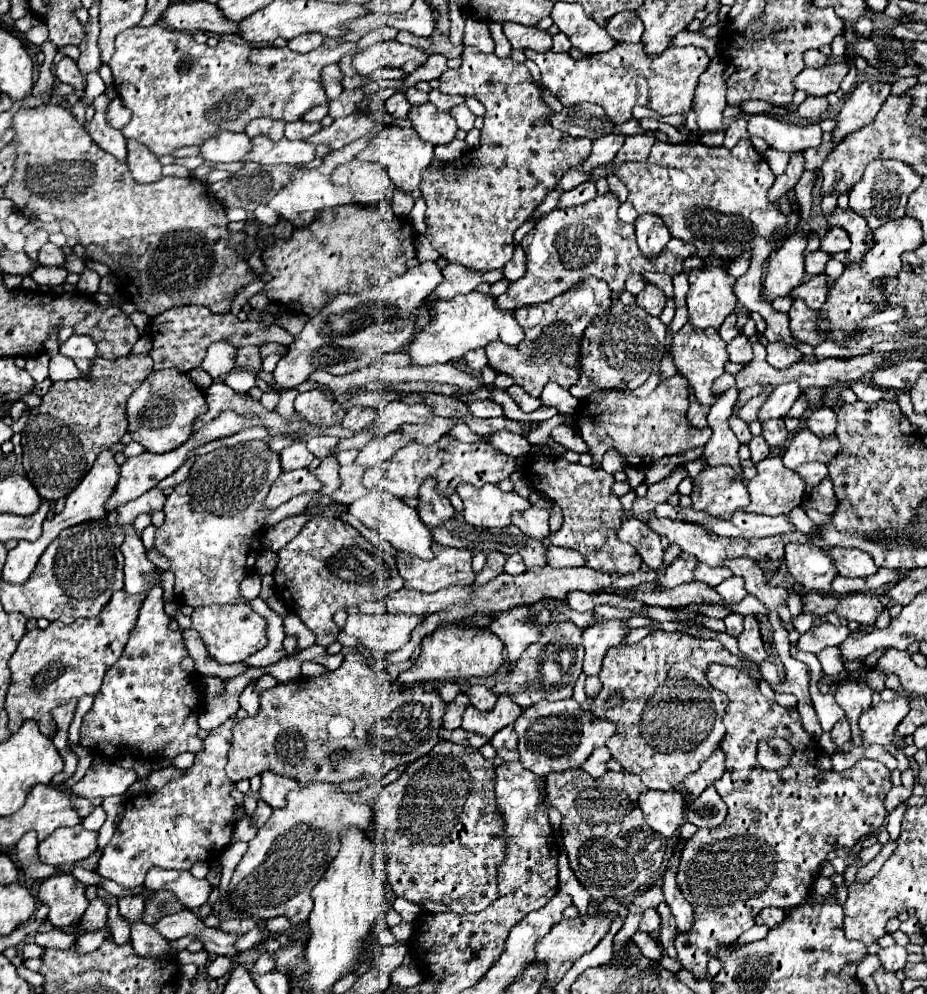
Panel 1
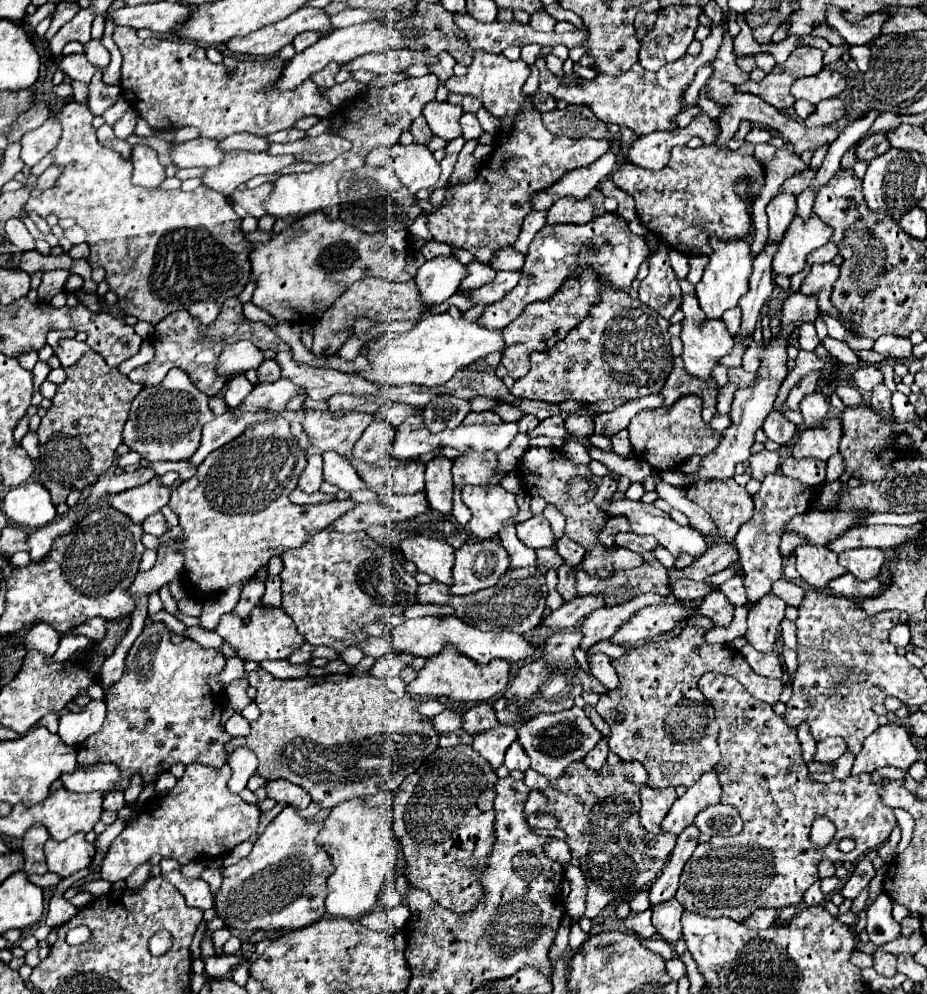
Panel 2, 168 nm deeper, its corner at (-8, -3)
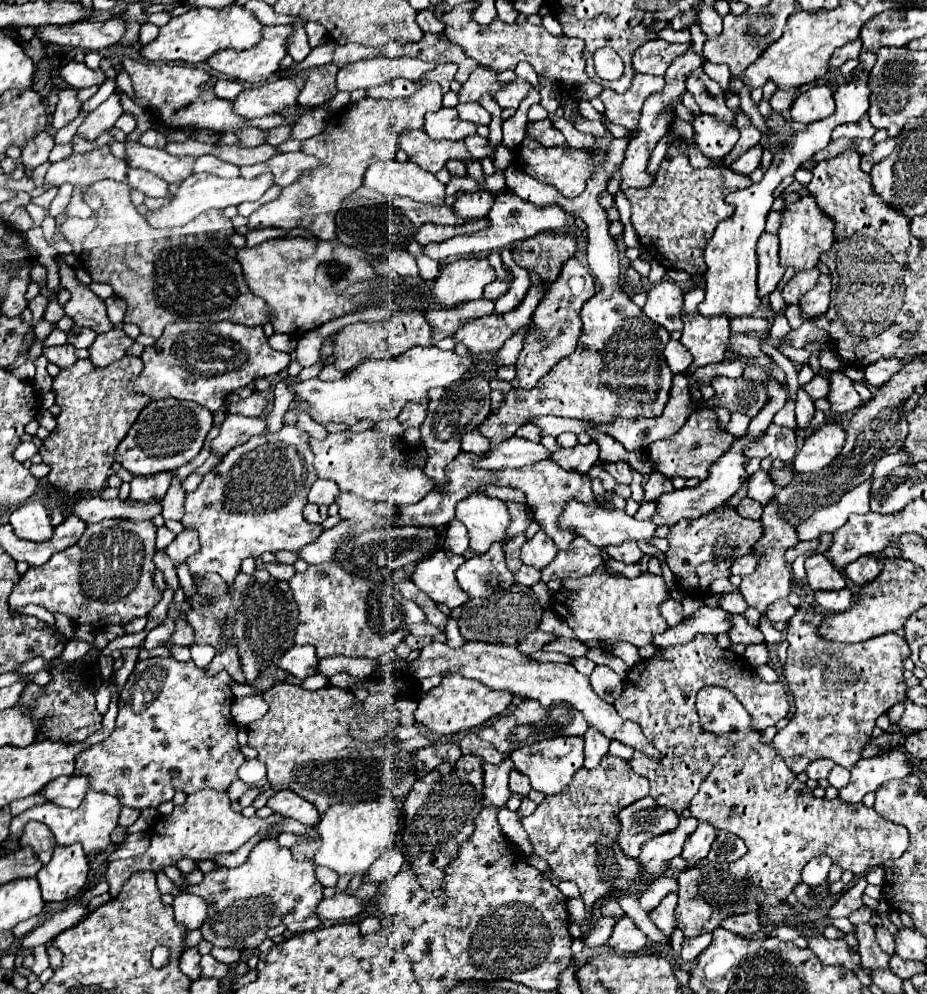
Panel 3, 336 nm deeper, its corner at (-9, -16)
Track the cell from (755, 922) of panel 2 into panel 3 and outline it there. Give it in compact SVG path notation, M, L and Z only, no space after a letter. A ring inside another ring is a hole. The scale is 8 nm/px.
M738 914L738 916L728 916L722 922L722 928L738 934L738 936L746 936L746 938L754 938L756 934L760 934L762 924L758 914Z

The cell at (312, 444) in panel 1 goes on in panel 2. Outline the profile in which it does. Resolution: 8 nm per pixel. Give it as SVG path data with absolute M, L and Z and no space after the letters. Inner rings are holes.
M327 451L323 453L323 475L325 475L325 481L343 489L343 491L359 491L359 489L365 489L365 483L361 481L361 477L357 475L357 471L351 467L349 461L341 459L337 453L333 451Z

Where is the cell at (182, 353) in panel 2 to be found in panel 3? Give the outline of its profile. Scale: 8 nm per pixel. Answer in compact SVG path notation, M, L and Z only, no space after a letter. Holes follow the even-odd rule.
M230 320L212 324L170 324L152 346L144 348L140 358L144 370L134 382L134 392L142 392L152 400L164 396L194 400L210 412L220 410L226 396L234 390L244 388L254 378L278 374L290 364L290 354L274 350L262 328L250 328Z

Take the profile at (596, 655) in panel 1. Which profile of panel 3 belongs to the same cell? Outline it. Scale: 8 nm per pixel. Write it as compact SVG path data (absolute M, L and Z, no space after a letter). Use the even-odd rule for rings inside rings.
M702 606L694 612L694 616L684 618L680 624L670 626L664 634L654 636L654 644L658 648L688 644L696 634L720 634L730 630L730 614L722 608Z

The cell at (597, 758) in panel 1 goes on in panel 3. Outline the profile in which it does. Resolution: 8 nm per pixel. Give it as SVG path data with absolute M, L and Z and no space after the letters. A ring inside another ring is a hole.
M588 728L588 732L584 734L584 742L586 742L586 746L584 746L584 756L586 756L584 768L592 770L608 754L610 740L604 734L600 734L596 728Z

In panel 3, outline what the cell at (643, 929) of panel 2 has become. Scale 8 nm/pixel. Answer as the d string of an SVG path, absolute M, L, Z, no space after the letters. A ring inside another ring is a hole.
M624 916L612 930L608 944L620 954L636 954L648 946L648 936L628 918Z

